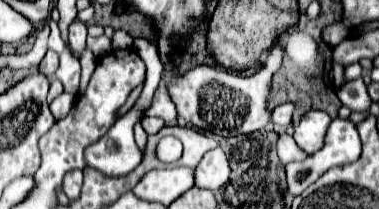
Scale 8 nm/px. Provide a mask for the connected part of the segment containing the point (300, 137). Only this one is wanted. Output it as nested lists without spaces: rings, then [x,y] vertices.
[[[308,111],[302,115],[298,127],[294,129],[294,141],[304,153],[316,153],[322,147],[326,129],[330,125],[330,115],[326,111]]]

